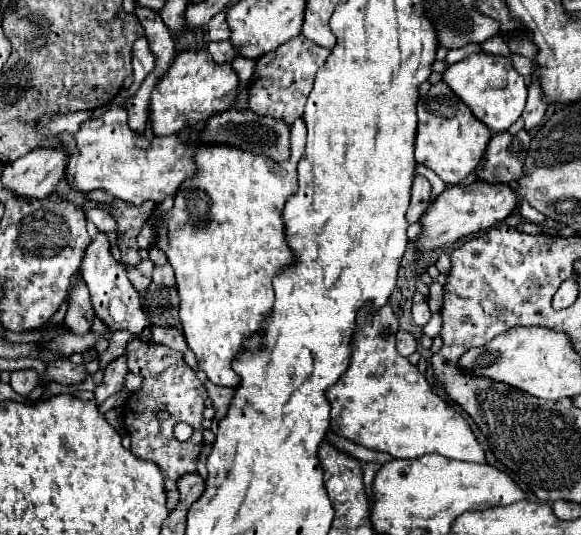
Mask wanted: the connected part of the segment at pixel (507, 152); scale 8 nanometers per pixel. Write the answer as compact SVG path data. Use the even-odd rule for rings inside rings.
M520 130L518 134L494 134L486 148L486 164L478 174L478 180L488 182L514 182L522 176L524 156L530 146L530 134Z

